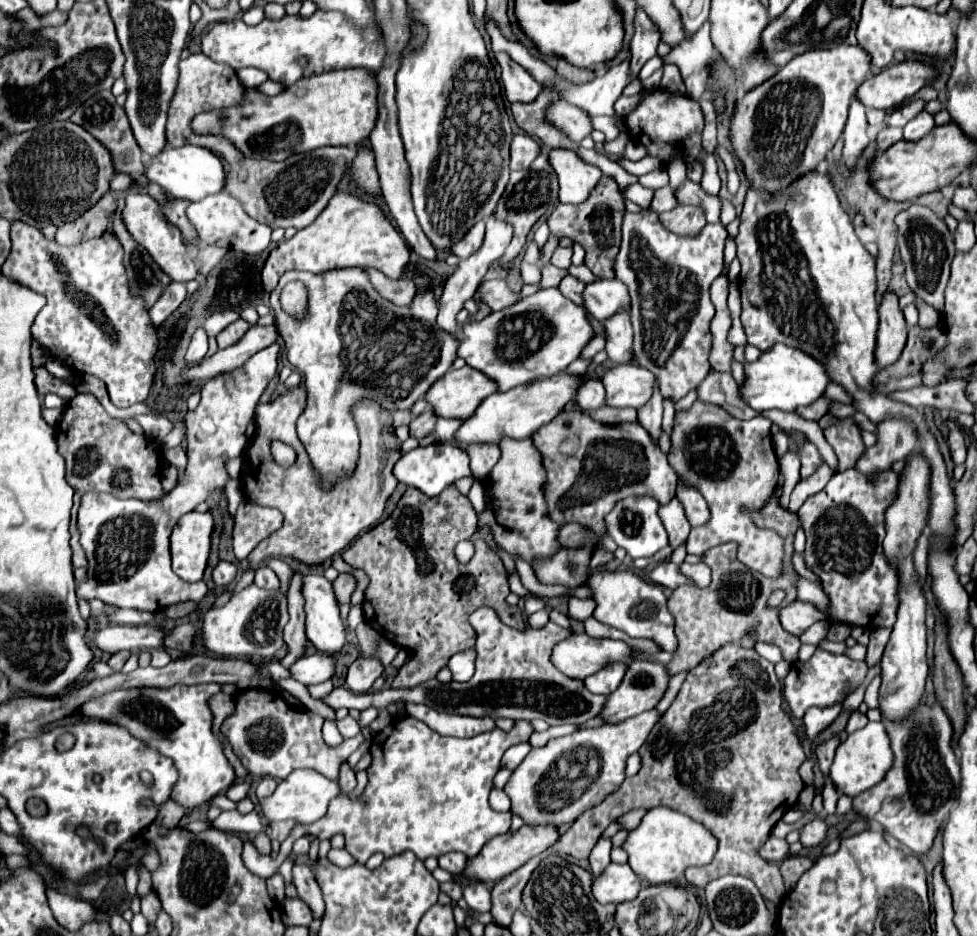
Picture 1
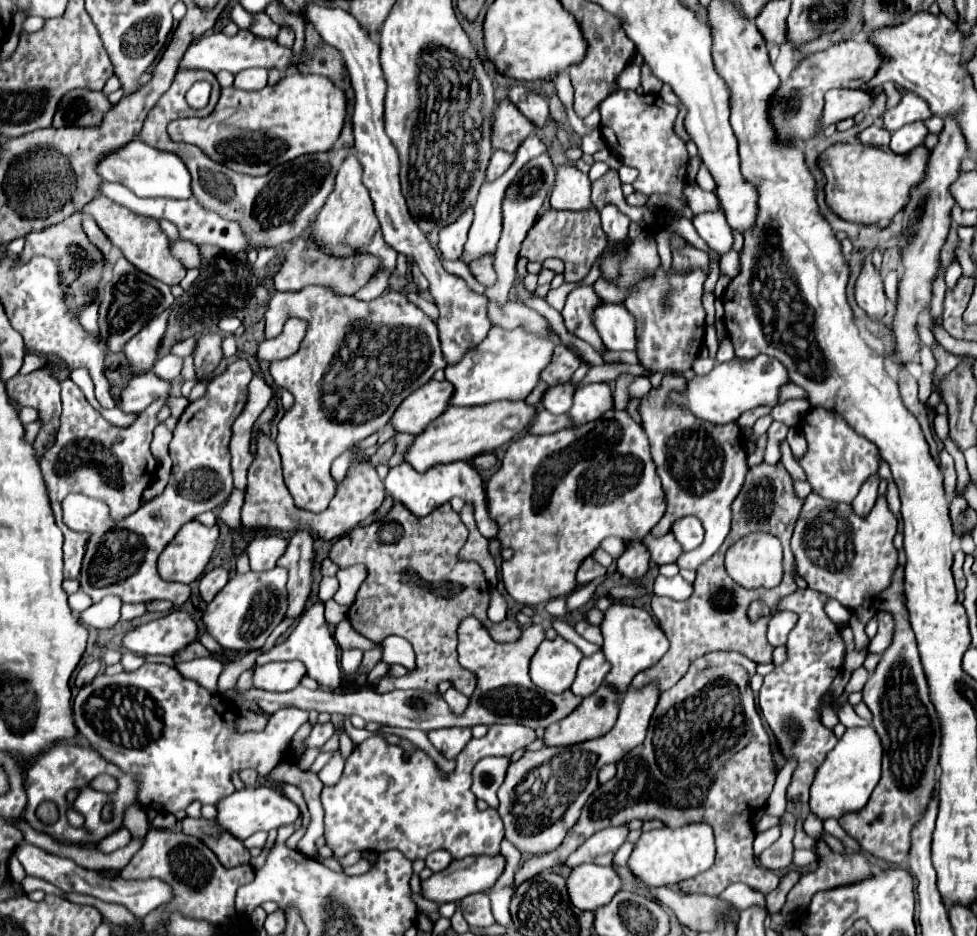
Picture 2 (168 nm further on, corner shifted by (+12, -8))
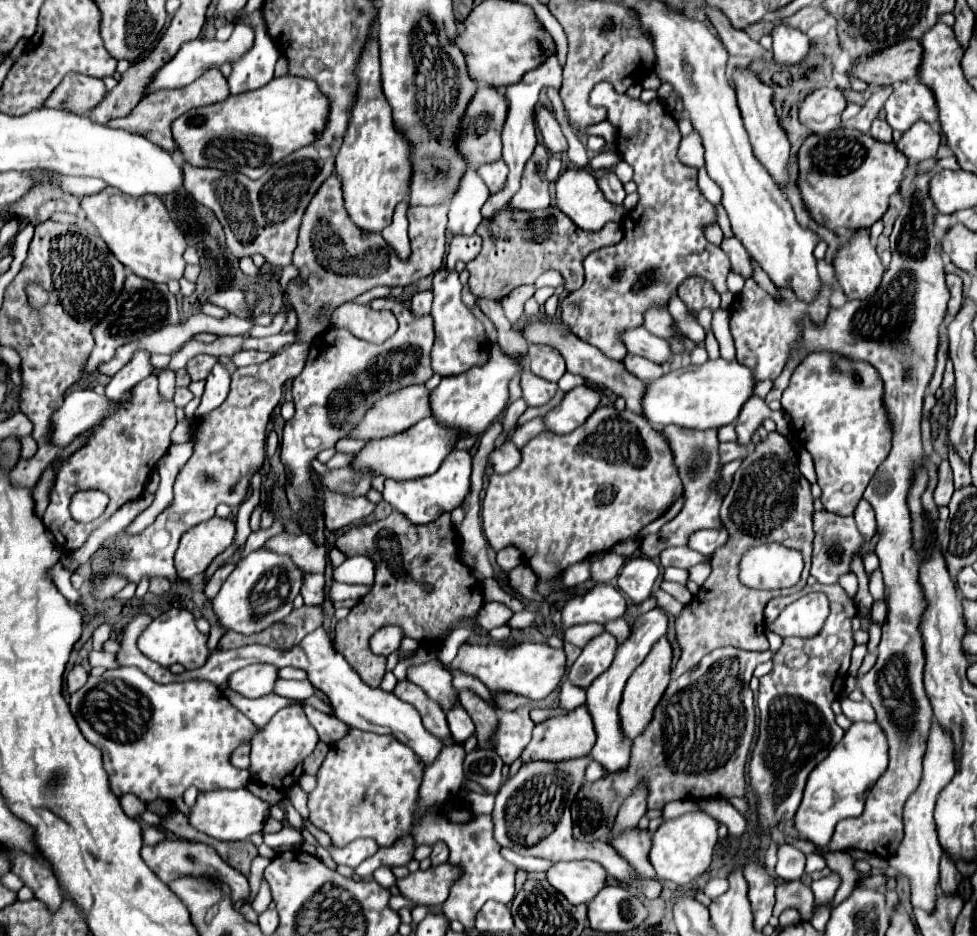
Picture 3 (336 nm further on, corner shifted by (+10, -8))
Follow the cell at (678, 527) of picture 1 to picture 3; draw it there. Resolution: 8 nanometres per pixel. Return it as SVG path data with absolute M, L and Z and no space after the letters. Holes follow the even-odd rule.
M680 546L680 548L668 548L660 554L660 562L662 566L678 566L678 568L692 568L696 564L702 564L702 562L708 562L710 558L700 554L700 552L694 552L690 550L688 546Z

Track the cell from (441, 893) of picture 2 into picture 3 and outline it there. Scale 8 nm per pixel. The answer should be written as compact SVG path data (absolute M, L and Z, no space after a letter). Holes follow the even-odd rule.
M450 864L430 866L428 870L410 872L406 878L396 880L400 894L414 904L424 906L440 906L448 898L448 890L452 882L460 876L460 868Z

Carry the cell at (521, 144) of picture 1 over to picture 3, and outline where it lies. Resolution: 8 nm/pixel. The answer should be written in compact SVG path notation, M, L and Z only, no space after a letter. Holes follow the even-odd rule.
M498 160L498 162L492 162L492 164L480 166L478 174L482 176L482 180L490 188L490 192L498 192L498 188L504 186L504 180L508 176L508 166L502 160Z

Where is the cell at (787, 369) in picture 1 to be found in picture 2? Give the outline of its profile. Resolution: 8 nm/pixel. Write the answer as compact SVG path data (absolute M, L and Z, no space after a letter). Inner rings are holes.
M756 356L754 360L734 358L730 362L716 364L710 374L696 376L694 380L690 380L682 396L670 394L670 402L678 406L686 406L706 422L728 424L728 422L736 422L738 416L746 410L752 410L758 406L774 408L780 398L780 388L786 386L788 382L790 382L790 376L780 360L774 360L770 356Z

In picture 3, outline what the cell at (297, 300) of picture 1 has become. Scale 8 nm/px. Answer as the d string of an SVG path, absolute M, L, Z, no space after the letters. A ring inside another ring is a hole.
M336 172L334 176L328 176L304 212L294 252L294 264L298 266L300 276L298 282L290 282L286 292L298 314L298 342L312 342L326 330L332 310L354 300L362 292L374 286L408 286L438 272L446 252L446 212L446 204L436 208L408 208L412 252L408 260L400 260L380 234L362 232L362 228L356 228L356 224L348 220L340 176L336 176ZM320 304L328 304L328 308L320 312Z

